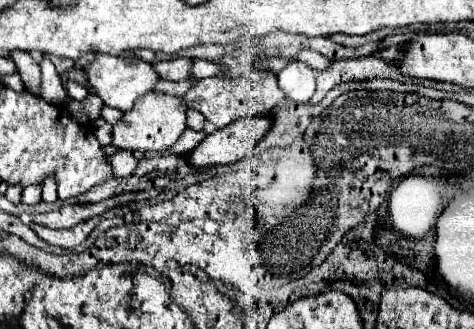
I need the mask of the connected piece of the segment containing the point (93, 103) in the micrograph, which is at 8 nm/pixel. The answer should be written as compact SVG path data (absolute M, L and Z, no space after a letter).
M89 95L89 99L81 101L69 101L67 103L67 111L75 115L75 119L83 121L83 123L93 123L97 117L101 117L101 107L103 101L97 95Z

